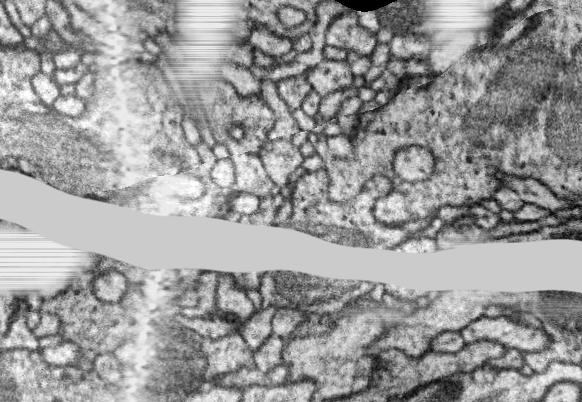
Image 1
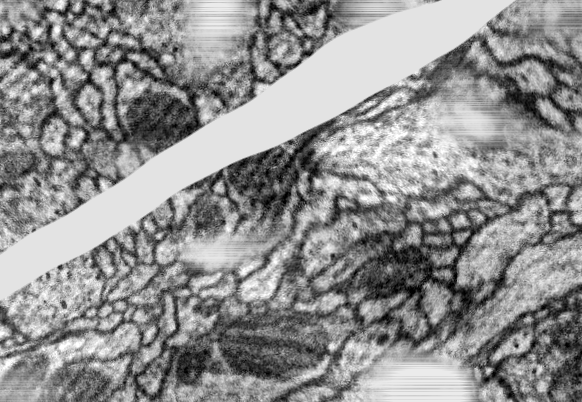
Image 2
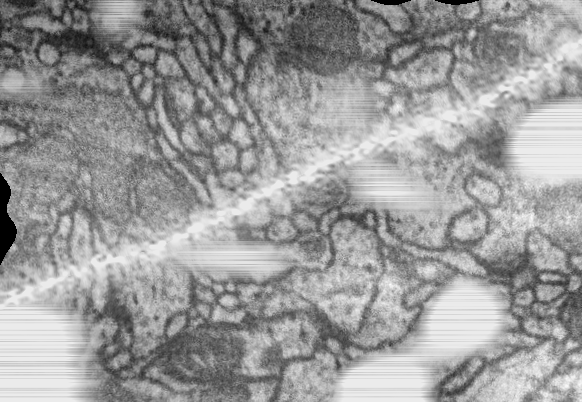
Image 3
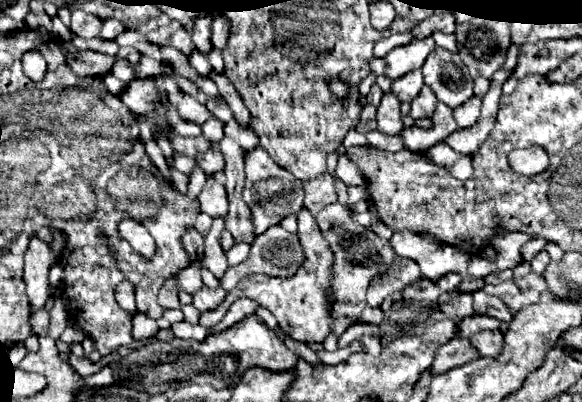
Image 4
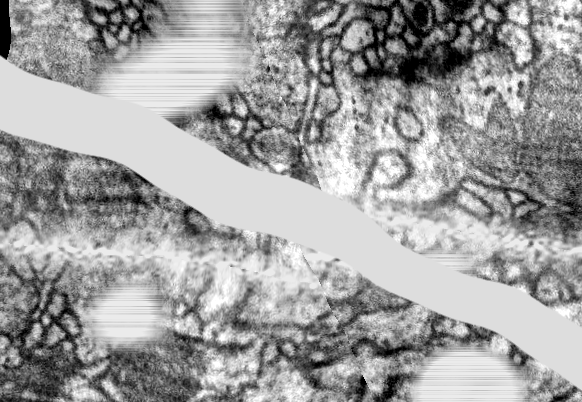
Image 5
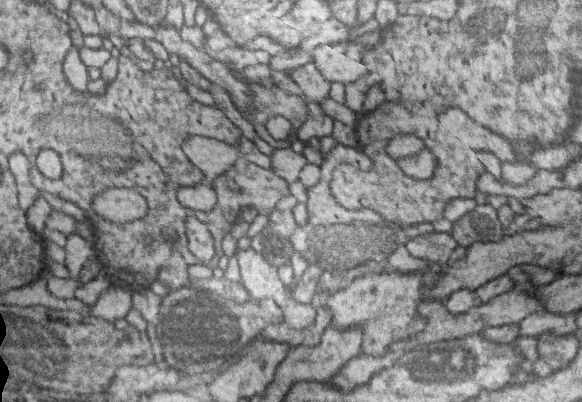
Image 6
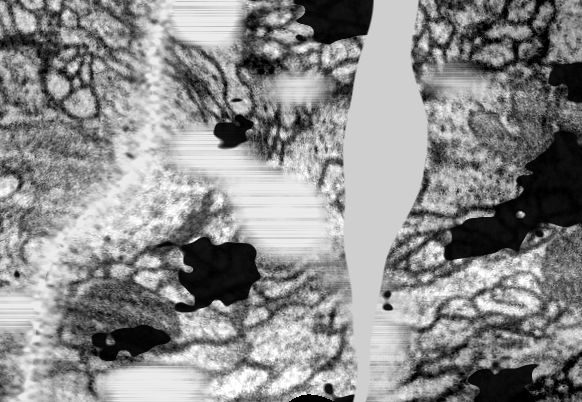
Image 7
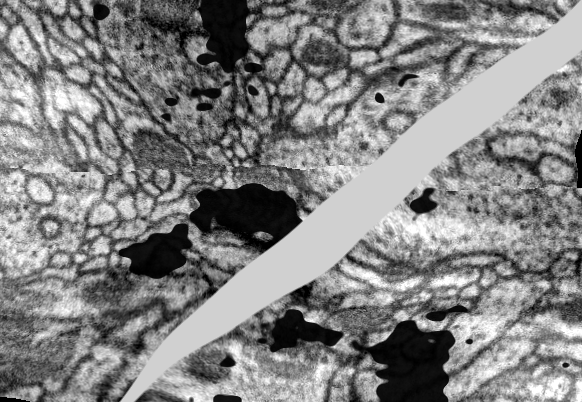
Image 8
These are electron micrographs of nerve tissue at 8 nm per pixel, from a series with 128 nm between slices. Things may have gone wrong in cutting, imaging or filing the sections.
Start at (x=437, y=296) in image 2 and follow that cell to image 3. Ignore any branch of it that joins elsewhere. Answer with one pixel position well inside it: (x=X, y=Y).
(x=491, y=352)

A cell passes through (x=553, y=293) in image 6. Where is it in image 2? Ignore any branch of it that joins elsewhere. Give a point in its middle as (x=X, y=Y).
(x=372, y=309)

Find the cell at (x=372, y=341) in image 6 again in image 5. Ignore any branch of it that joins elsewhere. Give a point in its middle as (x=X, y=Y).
(x=279, y=397)

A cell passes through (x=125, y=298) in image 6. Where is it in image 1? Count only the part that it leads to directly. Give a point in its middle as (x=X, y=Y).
(x=65, y=354)

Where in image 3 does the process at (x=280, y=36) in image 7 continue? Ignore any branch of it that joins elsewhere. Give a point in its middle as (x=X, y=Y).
(x=397, y=106)

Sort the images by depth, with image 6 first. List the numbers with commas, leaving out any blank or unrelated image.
6, 1, 7, 5, 3, 4, 8, 2

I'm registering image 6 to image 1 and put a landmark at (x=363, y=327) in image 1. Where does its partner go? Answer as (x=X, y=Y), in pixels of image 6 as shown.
(x=386, y=288)

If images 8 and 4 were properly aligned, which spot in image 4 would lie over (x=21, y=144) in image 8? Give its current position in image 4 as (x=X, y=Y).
(x=127, y=198)

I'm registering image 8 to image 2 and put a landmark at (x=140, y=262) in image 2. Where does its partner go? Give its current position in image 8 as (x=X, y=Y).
(x=128, y=218)

